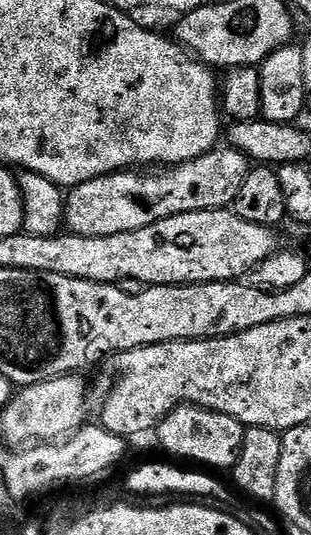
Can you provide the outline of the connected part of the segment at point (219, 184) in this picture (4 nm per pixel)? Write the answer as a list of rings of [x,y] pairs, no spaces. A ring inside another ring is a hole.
[[[217,148],[206,152],[202,156],[198,156],[189,162],[183,162],[181,166],[174,166],[171,168],[157,169],[157,174],[132,174],[136,172],[117,172],[114,174],[104,174],[101,178],[94,180],[86,180],[82,184],[71,187],[67,191],[66,201],[64,203],[64,226],[67,227],[71,233],[78,236],[118,236],[122,232],[138,232],[138,228],[146,228],[150,224],[158,224],[158,220],[166,220],[170,216],[178,216],[182,212],[202,212],[203,210],[227,210],[233,205],[238,196],[238,191],[242,189],[242,180],[246,180],[248,171],[250,169],[250,159],[248,159],[241,150],[234,150],[231,148]]]

